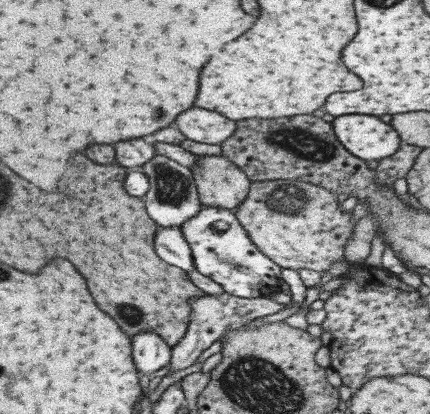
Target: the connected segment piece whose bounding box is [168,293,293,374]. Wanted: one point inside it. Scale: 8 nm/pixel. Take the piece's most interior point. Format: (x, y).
(212, 315)

